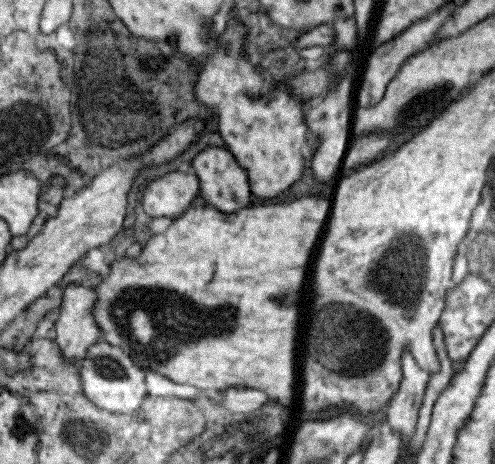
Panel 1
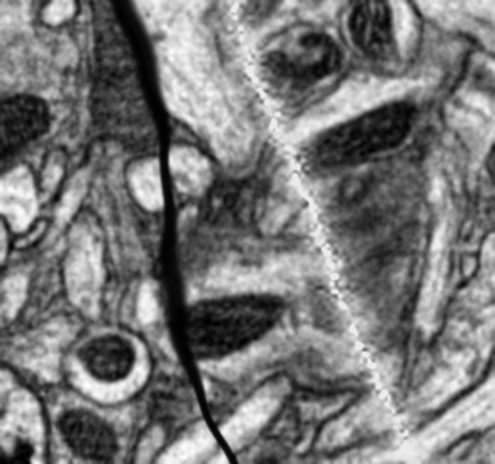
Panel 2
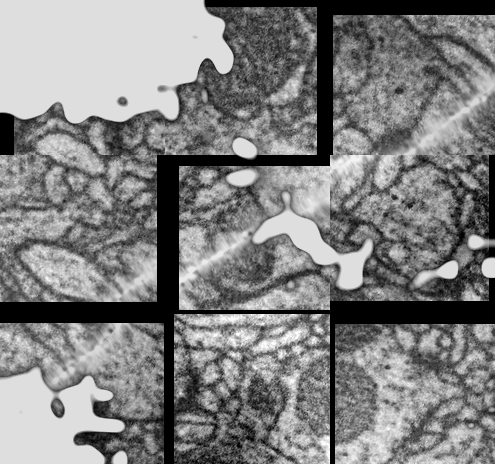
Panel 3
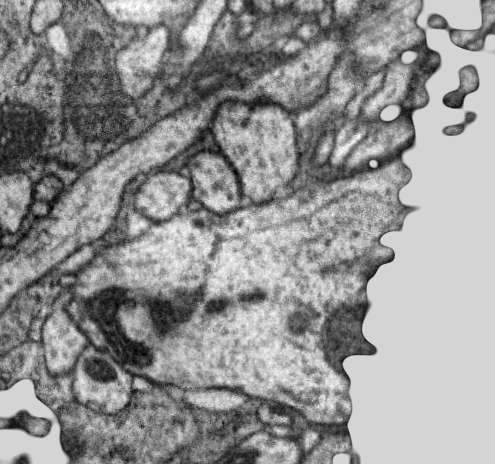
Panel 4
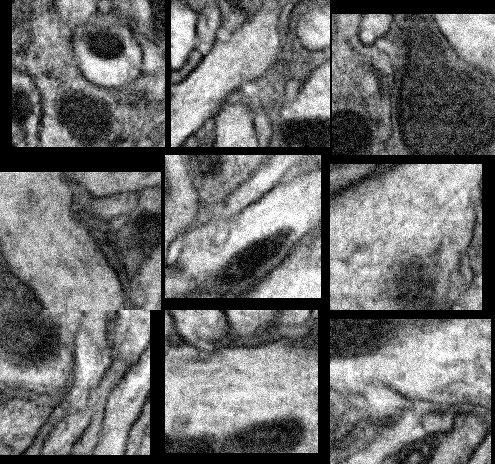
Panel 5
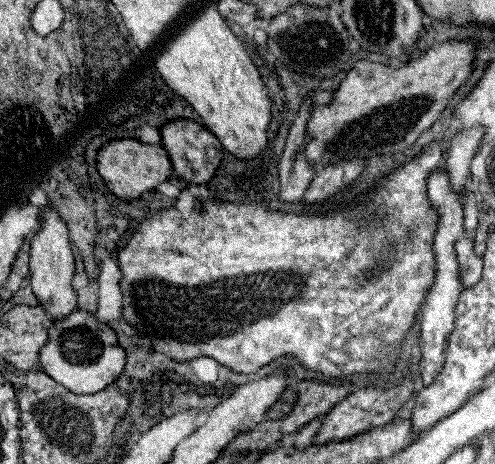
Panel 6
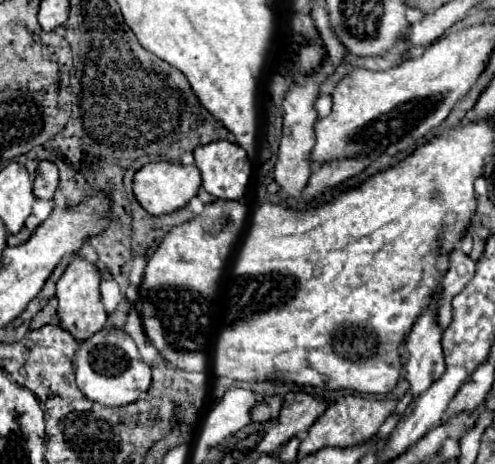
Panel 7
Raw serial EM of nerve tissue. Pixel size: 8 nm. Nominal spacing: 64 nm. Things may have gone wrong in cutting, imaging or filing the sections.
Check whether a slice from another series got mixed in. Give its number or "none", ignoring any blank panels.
3

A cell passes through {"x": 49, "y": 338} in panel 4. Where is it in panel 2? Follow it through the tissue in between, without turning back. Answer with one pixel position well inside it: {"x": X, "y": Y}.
{"x": 84, "y": 272}

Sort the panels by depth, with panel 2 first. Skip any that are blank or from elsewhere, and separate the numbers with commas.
2, 6, 7, 5, 1, 4

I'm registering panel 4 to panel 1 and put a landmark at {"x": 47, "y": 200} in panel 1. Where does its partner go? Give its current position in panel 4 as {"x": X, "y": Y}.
{"x": 36, "y": 198}

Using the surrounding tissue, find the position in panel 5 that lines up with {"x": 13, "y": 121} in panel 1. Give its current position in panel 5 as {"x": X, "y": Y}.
{"x": 336, "y": 133}

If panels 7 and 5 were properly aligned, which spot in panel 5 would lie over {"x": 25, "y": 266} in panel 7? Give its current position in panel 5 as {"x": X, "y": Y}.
{"x": 184, "y": 101}

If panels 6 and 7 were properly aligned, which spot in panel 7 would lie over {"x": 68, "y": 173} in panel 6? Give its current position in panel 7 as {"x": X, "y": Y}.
{"x": 99, "y": 195}

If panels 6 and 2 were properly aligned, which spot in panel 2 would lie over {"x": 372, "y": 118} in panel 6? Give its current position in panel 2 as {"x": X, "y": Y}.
{"x": 365, "y": 123}

